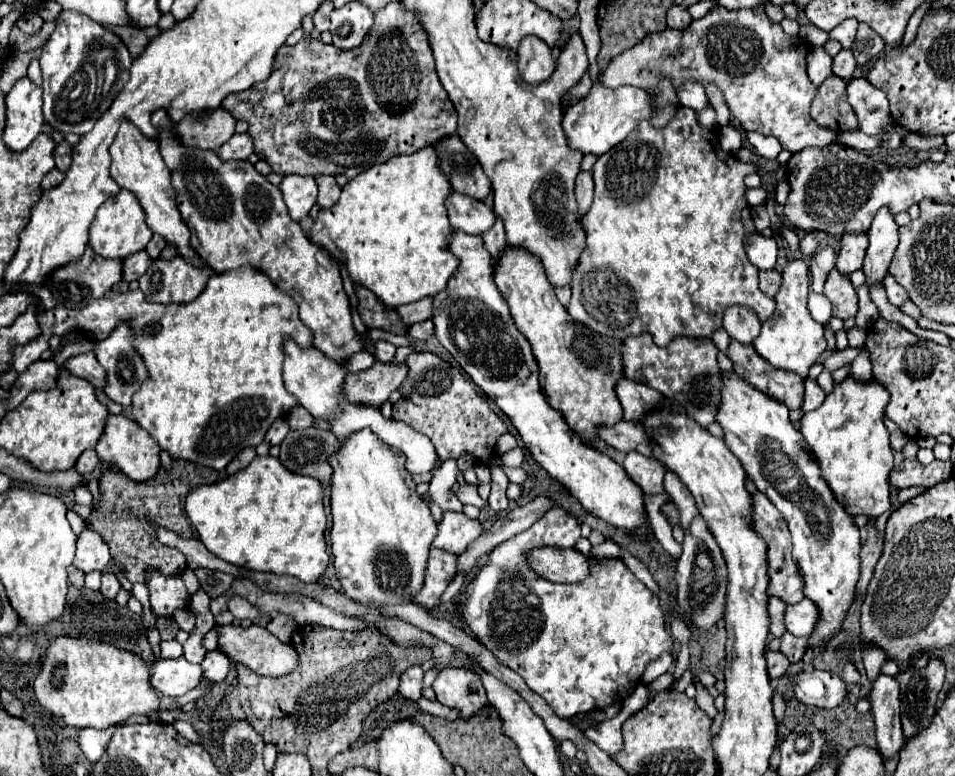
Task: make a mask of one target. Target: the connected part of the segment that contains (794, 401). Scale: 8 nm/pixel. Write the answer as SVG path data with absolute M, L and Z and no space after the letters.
M731 341L727 357L733 361L733 371L755 389L787 405L789 411L801 409L805 387L799 375L771 367L753 347L745 347L737 341Z

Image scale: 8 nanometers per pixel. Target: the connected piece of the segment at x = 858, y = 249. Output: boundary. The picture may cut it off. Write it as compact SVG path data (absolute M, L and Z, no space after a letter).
M867 233L859 235L843 235L837 269L843 271L843 275L849 275L863 267L863 255L867 251Z

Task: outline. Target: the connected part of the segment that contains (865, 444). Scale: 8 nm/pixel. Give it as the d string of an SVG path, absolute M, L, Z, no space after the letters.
M845 377L841 383L835 383L833 391L827 393L823 405L815 411L809 411L801 417L801 435L807 441L813 457L817 459L823 479L829 483L831 491L835 493L837 501L847 509L851 515L871 515L879 517L885 513L889 503L889 473L893 469L893 451L889 447L889 431L883 423L885 407L889 403L889 391L875 379L871 381L857 381L853 377Z

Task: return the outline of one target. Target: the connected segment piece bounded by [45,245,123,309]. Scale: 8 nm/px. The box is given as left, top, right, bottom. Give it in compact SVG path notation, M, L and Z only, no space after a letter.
M87 245L83 257L77 259L75 263L67 263L67 265L61 267L61 269L55 269L55 271L45 279L45 287L53 293L53 297L55 297L61 305L65 305L65 307L69 307L69 309L83 309L83 307L89 305L91 301L103 297L115 283L121 281L121 277L123 277L123 267L121 267L121 265L123 265L123 259L103 259L101 255L95 255L95 251L91 251L89 245Z

